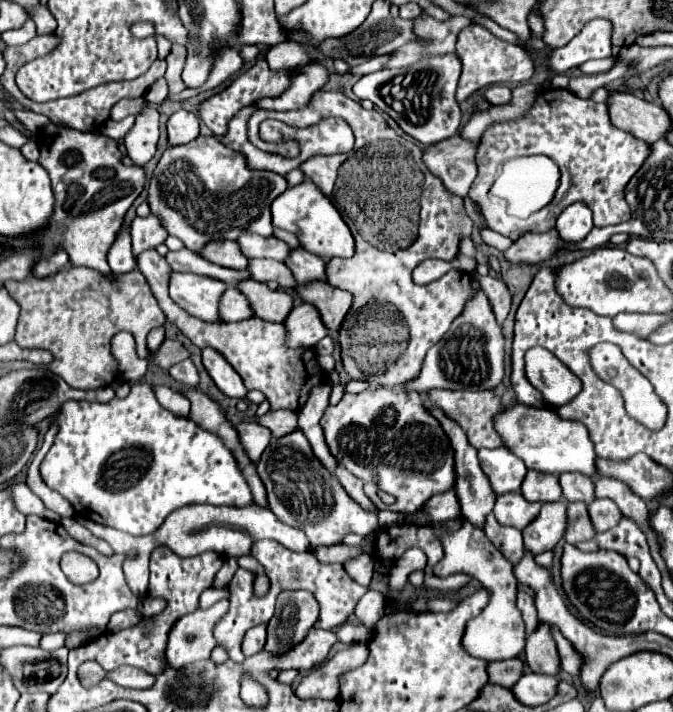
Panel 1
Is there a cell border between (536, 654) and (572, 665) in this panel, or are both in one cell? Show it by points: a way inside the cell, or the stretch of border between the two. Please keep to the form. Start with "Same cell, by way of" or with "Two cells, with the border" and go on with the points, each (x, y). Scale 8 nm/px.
Two cells, with the border (552, 627), (552, 633), (557, 643), (557, 650), (559, 653), (561, 670)

